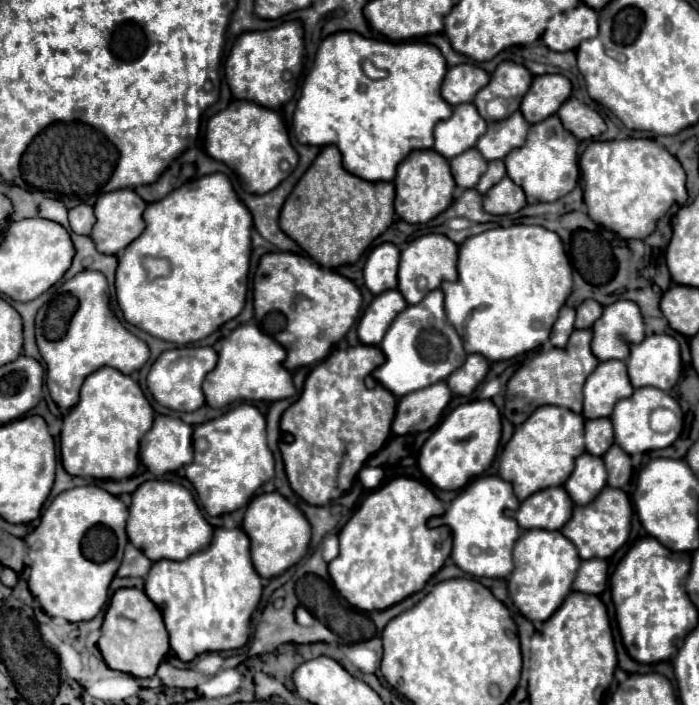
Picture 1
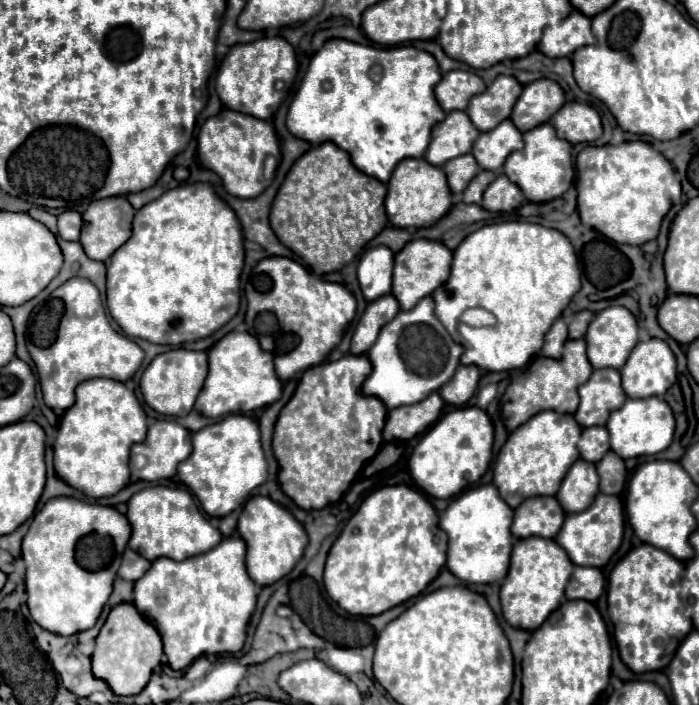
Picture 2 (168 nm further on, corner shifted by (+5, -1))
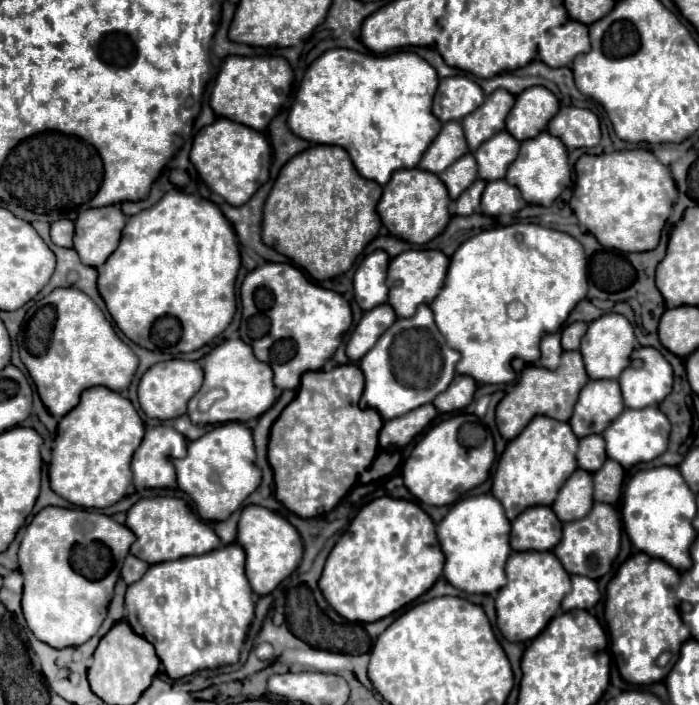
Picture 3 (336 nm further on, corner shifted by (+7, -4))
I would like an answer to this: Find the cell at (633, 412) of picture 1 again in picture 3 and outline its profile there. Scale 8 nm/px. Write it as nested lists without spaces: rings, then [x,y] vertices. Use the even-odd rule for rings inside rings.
[[[644,407],[644,409],[624,409],[618,419],[614,419],[606,431],[602,433],[606,441],[606,453],[610,459],[618,461],[624,469],[632,467],[634,463],[652,461],[654,457],[662,455],[668,447],[670,437],[670,421],[658,407]]]

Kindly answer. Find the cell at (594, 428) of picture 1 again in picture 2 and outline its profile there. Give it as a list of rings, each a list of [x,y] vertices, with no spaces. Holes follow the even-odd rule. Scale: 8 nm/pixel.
[[[604,426],[584,428],[582,436],[578,440],[578,450],[580,450],[580,458],[584,458],[586,462],[596,464],[610,450],[608,430]]]

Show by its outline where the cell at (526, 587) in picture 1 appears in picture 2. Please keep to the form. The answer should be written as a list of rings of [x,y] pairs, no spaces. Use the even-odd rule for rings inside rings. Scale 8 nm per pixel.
[[[538,536],[516,540],[512,548],[510,572],[500,588],[500,604],[506,622],[514,628],[534,632],[564,600],[564,588],[568,584],[572,568],[574,566],[568,554],[554,540]]]

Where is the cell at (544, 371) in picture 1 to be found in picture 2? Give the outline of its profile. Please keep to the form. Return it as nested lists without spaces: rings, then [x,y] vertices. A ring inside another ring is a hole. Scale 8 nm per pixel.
[[[568,340],[564,346],[564,354],[558,360],[538,356],[514,382],[510,383],[500,400],[506,430],[508,432],[516,430],[528,418],[544,410],[556,410],[560,414],[574,414],[578,408],[578,386],[584,384],[590,378],[590,374],[592,374],[592,366],[586,358],[584,340]]]

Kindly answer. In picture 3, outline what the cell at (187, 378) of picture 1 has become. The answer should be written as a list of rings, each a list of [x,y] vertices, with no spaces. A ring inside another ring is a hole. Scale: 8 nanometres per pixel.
[[[170,359],[170,361],[156,363],[142,375],[140,385],[138,385],[138,401],[140,401],[142,411],[148,417],[166,421],[166,419],[184,415],[188,401],[198,393],[200,387],[202,387],[202,367],[198,361]]]

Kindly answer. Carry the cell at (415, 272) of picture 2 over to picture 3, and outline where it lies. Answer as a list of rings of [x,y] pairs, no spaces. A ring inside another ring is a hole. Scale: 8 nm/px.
[[[410,249],[400,253],[390,261],[388,269],[388,303],[394,307],[398,317],[412,317],[420,303],[430,303],[444,287],[446,269],[448,269],[448,257],[442,251],[434,249]]]

